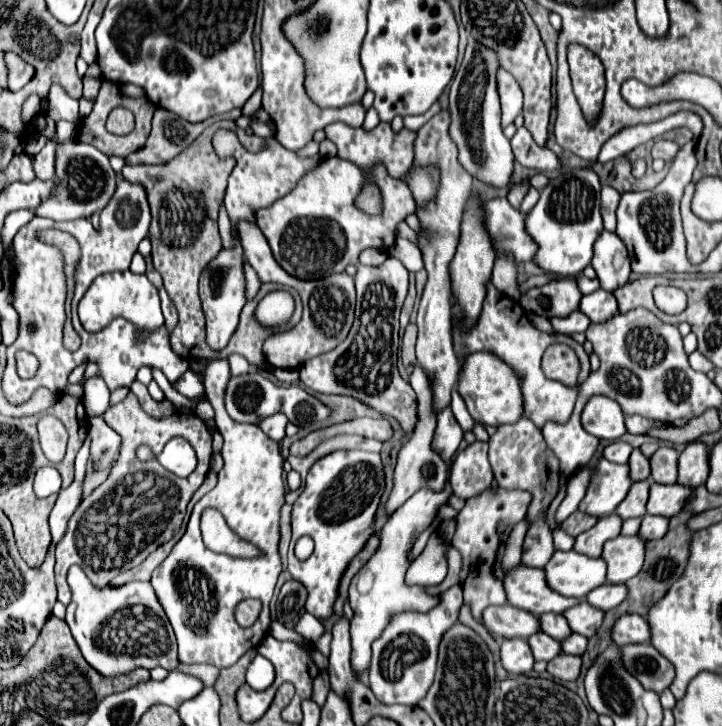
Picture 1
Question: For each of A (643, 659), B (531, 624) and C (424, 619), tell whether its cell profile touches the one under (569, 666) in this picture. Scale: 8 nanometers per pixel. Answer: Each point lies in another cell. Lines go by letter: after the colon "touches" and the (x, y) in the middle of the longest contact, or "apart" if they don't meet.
A: apart
B: apart
C: apart

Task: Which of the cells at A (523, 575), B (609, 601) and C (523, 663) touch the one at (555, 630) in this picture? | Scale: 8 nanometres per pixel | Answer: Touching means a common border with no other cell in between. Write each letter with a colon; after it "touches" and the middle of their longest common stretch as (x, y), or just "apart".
A: touches (551, 612)
B: apart
C: apart

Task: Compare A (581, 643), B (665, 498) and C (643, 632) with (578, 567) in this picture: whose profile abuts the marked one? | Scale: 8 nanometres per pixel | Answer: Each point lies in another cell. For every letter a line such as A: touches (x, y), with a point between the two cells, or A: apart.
A: apart
B: apart
C: apart

